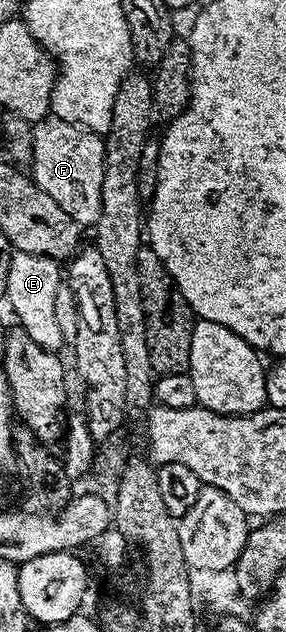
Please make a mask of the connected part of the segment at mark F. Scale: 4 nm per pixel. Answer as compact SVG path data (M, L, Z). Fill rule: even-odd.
M53 114L33 125L30 133L29 175L78 225L97 225L104 186L104 158L106 141L97 132L81 128L79 124L64 122Z

